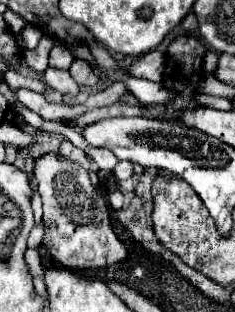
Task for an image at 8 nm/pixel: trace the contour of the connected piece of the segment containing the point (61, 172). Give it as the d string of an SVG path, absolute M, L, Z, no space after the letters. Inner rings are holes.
M43 155L35 161L33 177L37 179L37 191L43 199L43 223L45 237L43 245L51 257L65 269L101 269L119 263L127 249L117 239L105 197L91 185L89 175L83 167L71 163L61 155Z

